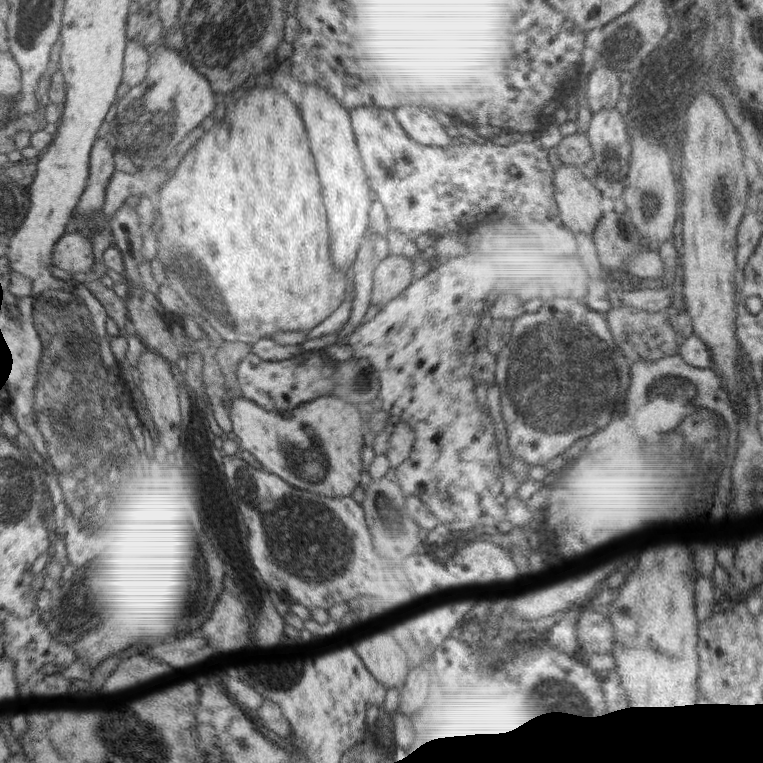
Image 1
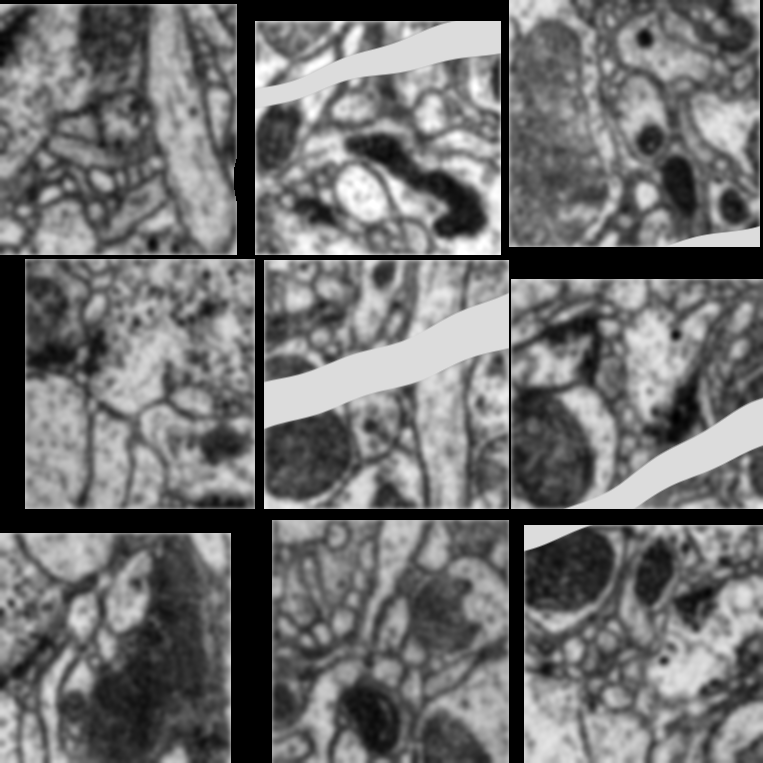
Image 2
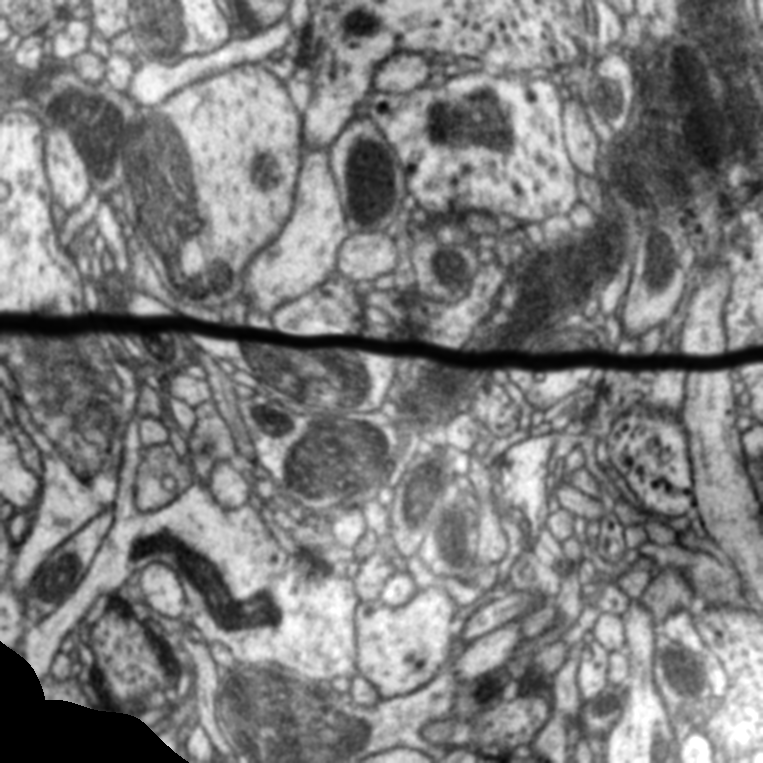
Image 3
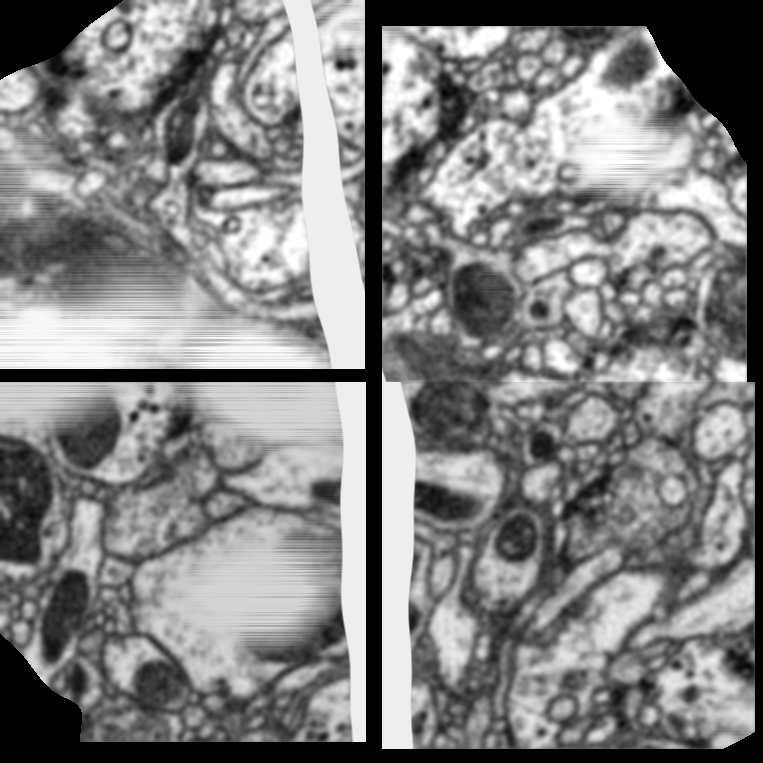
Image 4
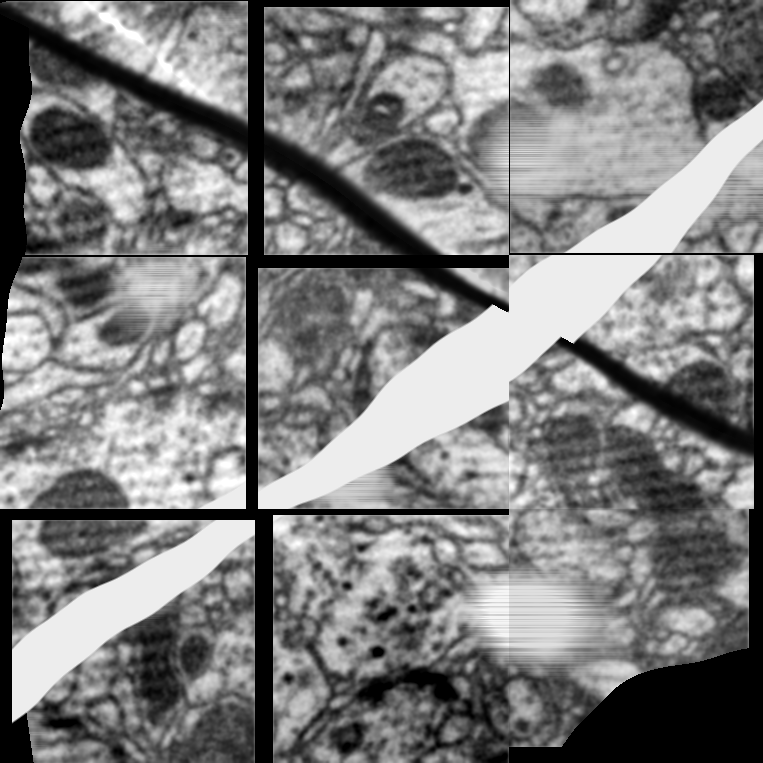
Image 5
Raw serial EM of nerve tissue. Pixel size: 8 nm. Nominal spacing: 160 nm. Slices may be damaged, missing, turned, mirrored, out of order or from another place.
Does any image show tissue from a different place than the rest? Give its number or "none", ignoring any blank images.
none

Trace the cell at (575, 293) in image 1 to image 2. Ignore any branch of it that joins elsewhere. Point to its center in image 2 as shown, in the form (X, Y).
(298, 299)

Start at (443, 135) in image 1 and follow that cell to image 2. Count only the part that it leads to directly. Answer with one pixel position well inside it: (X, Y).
(192, 400)

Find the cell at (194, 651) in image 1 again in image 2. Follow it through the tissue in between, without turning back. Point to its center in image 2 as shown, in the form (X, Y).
(457, 140)

